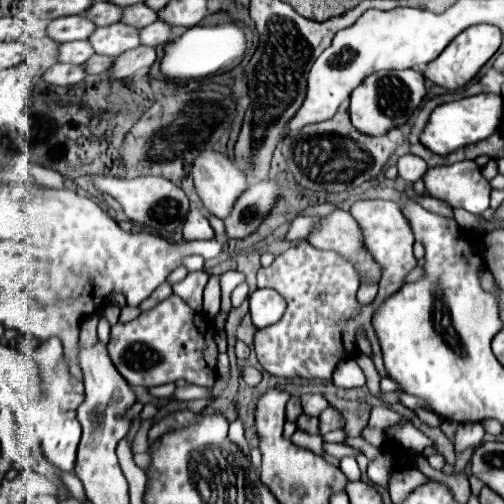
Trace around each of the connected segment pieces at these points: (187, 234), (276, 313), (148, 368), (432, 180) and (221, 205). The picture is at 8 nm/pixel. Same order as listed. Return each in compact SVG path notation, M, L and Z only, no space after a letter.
M202 208L190 210L184 222L184 238L186 240L208 240L214 236L214 230L208 222L208 214Z
M272 288L256 290L250 294L250 316L256 328L272 326L284 316L284 298Z
M176 294L162 300L136 320L114 324L110 334L112 362L130 386L160 386L180 378L198 386L212 386L216 376L216 326L208 322L202 312L194 312Z
M472 160L450 166L434 166L424 174L426 190L436 198L470 198L470 212L482 214L488 208L490 184L482 178L480 166Z
M212 150L198 154L192 176L204 208L220 220L230 214L236 198L248 188L246 174L226 154Z

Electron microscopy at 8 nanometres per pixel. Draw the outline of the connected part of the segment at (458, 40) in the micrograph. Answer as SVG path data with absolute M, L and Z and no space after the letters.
M476 24L476 26L470 26L468 30L460 32L460 36L456 36L448 48L428 64L428 70L426 70L426 78L442 88L448 88L448 90L456 90L460 86L464 86L466 82L470 82L476 72L494 56L494 52L500 48L500 42L502 42L502 32L500 28L492 26L492 24Z

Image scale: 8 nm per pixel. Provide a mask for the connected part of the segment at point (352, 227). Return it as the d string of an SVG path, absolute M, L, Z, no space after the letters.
M334 210L328 216L322 216L306 240L314 248L340 252L356 264L362 280L378 282L380 266L376 266L376 262L362 250L360 228L346 210Z

